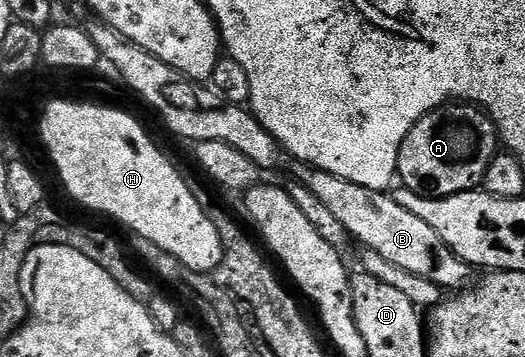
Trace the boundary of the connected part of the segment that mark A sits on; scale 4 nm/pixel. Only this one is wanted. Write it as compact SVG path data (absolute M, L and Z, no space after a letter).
M450 103L428 113L412 129L399 151L397 176L400 184L405 184L413 193L426 193L429 199L454 197L457 193L476 190L484 182L493 158L499 152L499 130L496 121L484 109L472 103Z

